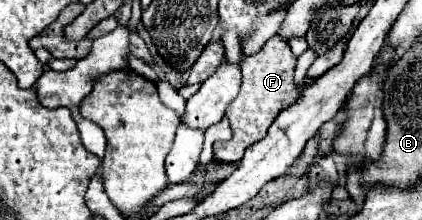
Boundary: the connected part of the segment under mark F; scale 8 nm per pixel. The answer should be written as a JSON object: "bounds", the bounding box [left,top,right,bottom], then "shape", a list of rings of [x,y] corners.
{"bounds":[213,36,303,162],"shape":[[[273,36],[271,40],[267,40],[257,54],[243,58],[241,90],[239,90],[239,96],[227,106],[227,114],[225,114],[231,122],[233,138],[229,142],[225,142],[223,148],[213,146],[217,160],[239,162],[243,152],[249,146],[253,146],[253,142],[257,142],[265,136],[265,132],[269,130],[269,124],[277,118],[277,112],[281,112],[281,108],[285,108],[285,106],[293,104],[293,100],[297,100],[297,96],[303,92],[303,88],[295,88],[295,84],[293,84],[295,62],[297,62],[297,58],[291,54],[289,44],[285,40],[281,40],[279,36]]]}

